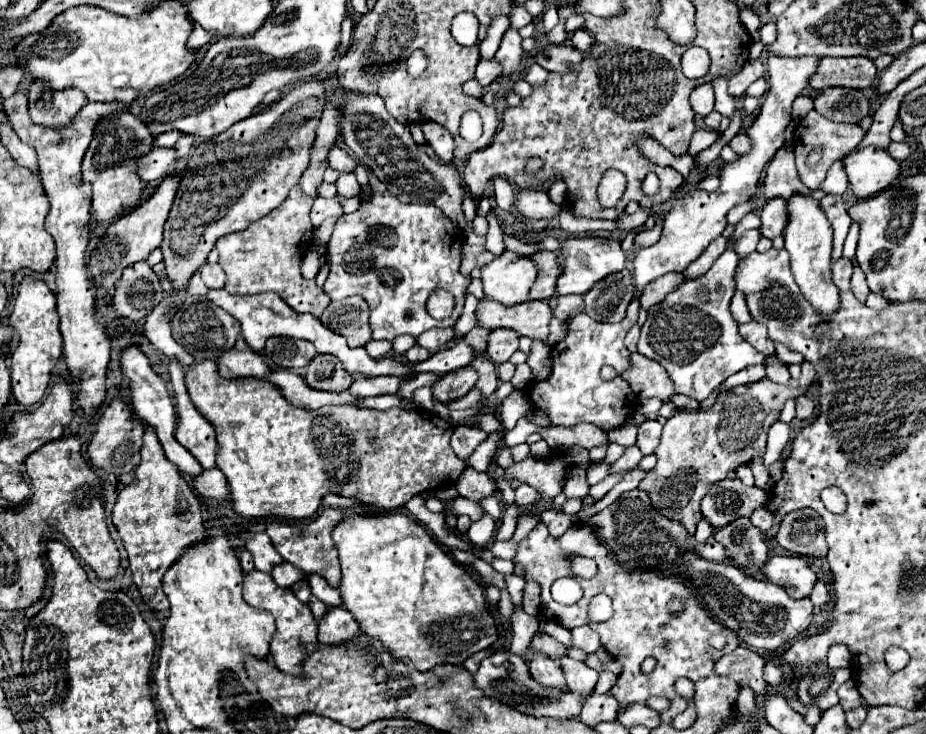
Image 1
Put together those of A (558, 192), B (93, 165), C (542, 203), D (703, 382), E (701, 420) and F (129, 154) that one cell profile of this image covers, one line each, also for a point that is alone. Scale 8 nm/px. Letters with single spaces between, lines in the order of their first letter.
A
B F
C
D
E

